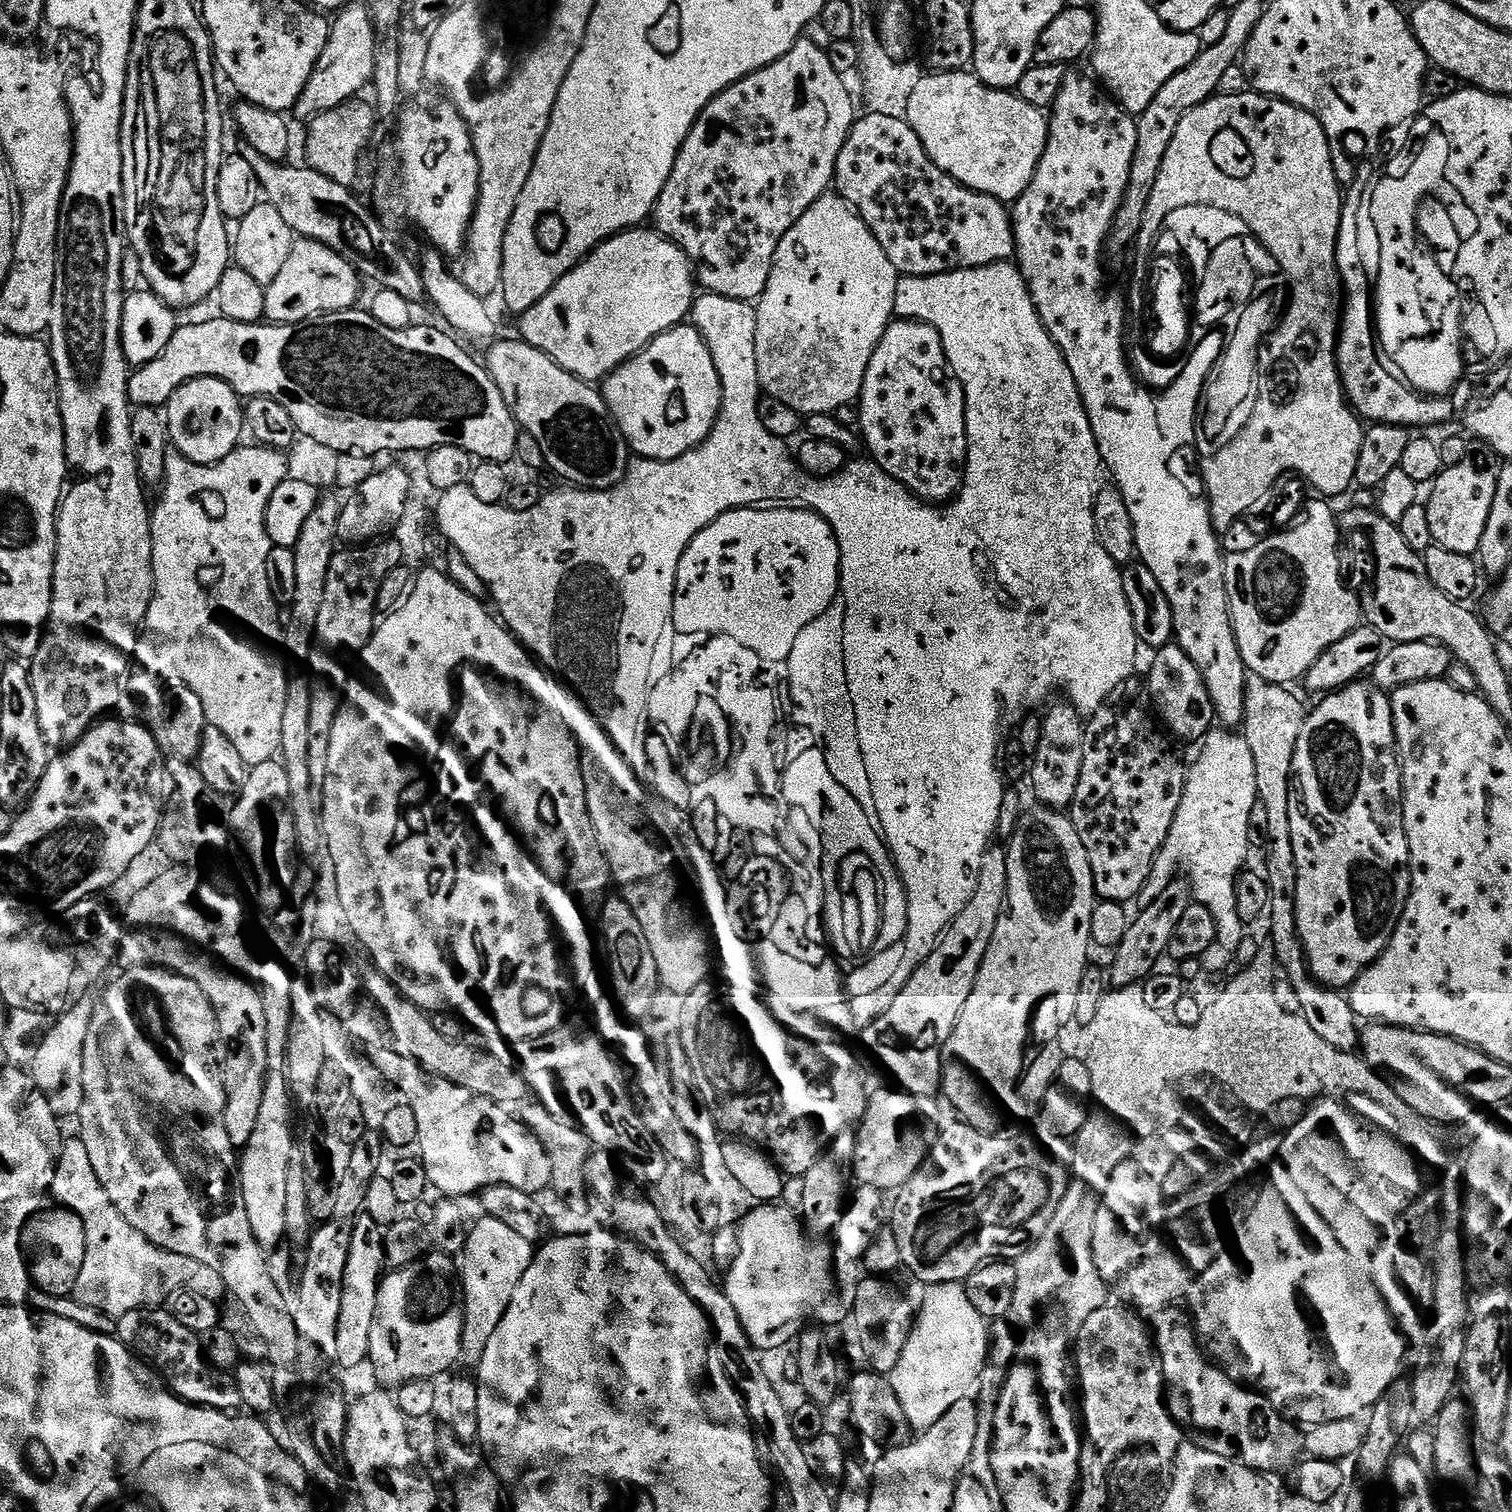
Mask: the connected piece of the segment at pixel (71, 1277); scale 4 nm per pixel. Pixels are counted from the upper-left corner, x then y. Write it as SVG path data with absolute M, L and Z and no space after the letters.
M59 1206L53 1209L53 1212L41 1211L31 1221L26 1232L26 1252L30 1257L30 1271L35 1287L52 1296L71 1297L78 1286L86 1258L86 1226L78 1214Z

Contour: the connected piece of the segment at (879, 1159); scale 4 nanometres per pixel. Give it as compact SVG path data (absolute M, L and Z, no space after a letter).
M880 1088L877 1092L875 1089L869 1095L868 1108L865 1110L864 1119L860 1121L856 1132L855 1179L860 1184L885 1190L899 1190L918 1171L924 1159L928 1157L932 1143L936 1140L942 1127L940 1108L935 1104L937 1101L933 1097L915 1096L912 1092L892 1088Z

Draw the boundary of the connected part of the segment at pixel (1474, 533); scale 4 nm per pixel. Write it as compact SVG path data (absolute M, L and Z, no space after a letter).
M1473 441L1466 458L1444 468L1431 485L1432 496L1426 500L1433 543L1454 553L1475 555L1490 516L1491 503L1497 490L1501 461L1498 454L1481 441Z

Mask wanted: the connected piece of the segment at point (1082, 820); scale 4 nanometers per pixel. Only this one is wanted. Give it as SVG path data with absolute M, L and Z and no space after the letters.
M1105 706L1093 712L1084 729L1084 757L1082 758L1082 774L1078 778L1076 793L1070 805L1070 815L1074 822L1074 830L1078 830L1078 838L1082 838L1082 846L1086 846L1086 854L1090 858L1090 870L1094 874L1094 886L1096 895L1100 900L1113 900L1124 905L1128 900L1135 900L1140 891L1146 886L1146 880L1150 877L1151 864L1160 853L1160 847L1166 842L1166 834L1170 832L1170 826L1174 822L1174 814L1182 802L1184 785L1186 783L1186 764L1180 761L1174 745L1168 741L1169 733L1156 725L1156 720L1144 708L1140 706L1126 706L1130 708L1112 708Z

